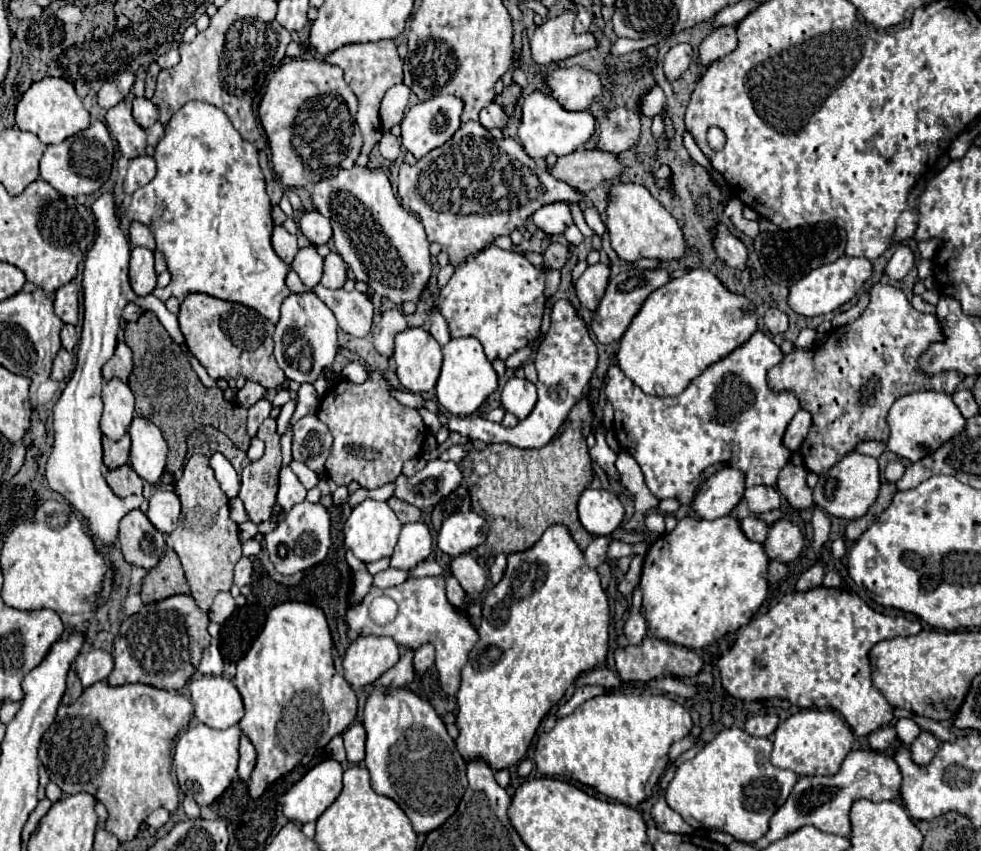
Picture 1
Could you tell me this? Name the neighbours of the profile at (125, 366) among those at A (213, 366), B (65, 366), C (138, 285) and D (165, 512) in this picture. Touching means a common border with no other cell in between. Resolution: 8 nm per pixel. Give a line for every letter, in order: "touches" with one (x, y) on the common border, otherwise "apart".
A: apart
B: apart
C: apart
D: apart

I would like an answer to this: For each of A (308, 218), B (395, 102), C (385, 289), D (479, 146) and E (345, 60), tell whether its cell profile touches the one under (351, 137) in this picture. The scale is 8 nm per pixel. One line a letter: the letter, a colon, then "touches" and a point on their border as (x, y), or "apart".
A: apart
B: apart
C: touches (333, 175)
D: apart
E: touches (356, 99)

